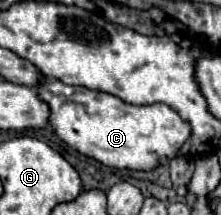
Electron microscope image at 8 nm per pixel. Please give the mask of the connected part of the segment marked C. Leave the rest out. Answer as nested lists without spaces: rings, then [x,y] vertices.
[[[41,79],[37,97],[49,105],[49,127],[63,143],[109,167],[155,169],[161,157],[177,157],[179,147],[191,135],[191,127],[163,103],[129,105],[109,93],[65,85],[57,79]]]

